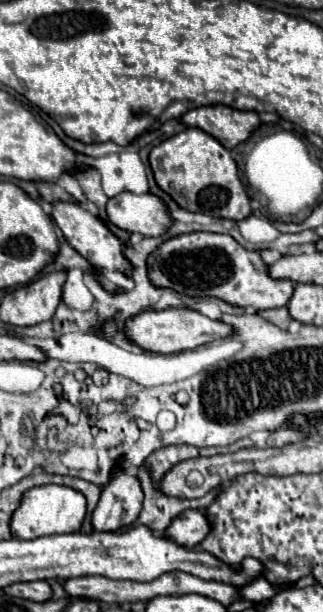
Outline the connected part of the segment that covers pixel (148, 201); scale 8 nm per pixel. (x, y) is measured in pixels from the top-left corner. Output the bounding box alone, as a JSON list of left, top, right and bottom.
[106,191,170,237]

